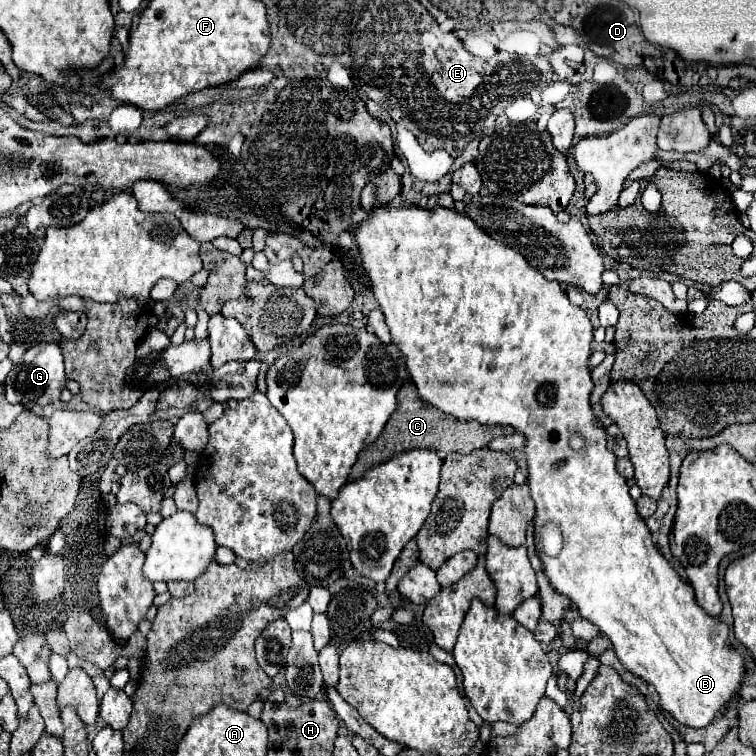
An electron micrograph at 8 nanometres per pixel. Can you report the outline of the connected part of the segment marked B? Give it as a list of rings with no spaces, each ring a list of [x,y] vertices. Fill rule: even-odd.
[[[375,205],[367,213],[369,213],[367,219],[355,229],[355,241],[359,247],[361,263],[363,263],[365,273],[371,279],[375,299],[377,299],[377,303],[379,303],[385,319],[387,319],[393,343],[399,347],[399,351],[403,353],[403,357],[407,361],[407,369],[411,373],[411,379],[419,389],[419,397],[425,403],[429,403],[429,405],[437,407],[439,411],[453,415],[457,419],[471,419],[471,421],[479,421],[485,425],[511,425],[525,435],[525,439],[527,439],[525,457],[527,457],[527,471],[529,471],[527,485],[531,491],[531,499],[535,501],[535,519],[533,519],[535,531],[539,531],[543,527],[543,523],[547,523],[547,521],[557,521],[561,525],[561,531],[563,531],[563,549],[557,557],[547,557],[543,553],[543,547],[539,545],[539,541],[535,537],[537,555],[543,563],[543,571],[549,577],[553,589],[557,593],[569,597],[571,603],[577,607],[579,615],[583,619],[591,621],[595,627],[599,627],[599,631],[603,635],[609,637],[621,665],[627,671],[631,671],[633,675],[639,675],[643,681],[647,681],[655,687],[655,691],[659,693],[659,703],[665,711],[669,711],[679,723],[683,723],[687,727],[709,725],[725,709],[723,705],[737,693],[739,685],[743,683],[745,663],[743,663],[743,657],[737,653],[737,650],[727,643],[727,625],[721,619],[713,619],[711,615],[707,615],[697,605],[691,585],[685,583],[677,575],[677,571],[669,565],[669,561],[659,553],[659,549],[651,541],[651,531],[647,529],[645,521],[639,519],[639,513],[635,509],[635,501],[629,495],[629,485],[627,485],[625,477],[621,477],[617,471],[617,457],[613,451],[607,449],[605,427],[597,427],[597,419],[595,419],[591,403],[589,403],[589,397],[593,391],[593,379],[591,379],[591,371],[587,367],[589,357],[591,357],[591,343],[593,343],[593,327],[591,327],[589,315],[581,307],[575,307],[569,303],[565,291],[559,287],[557,281],[547,281],[535,267],[527,265],[527,261],[521,253],[517,253],[511,247],[491,239],[487,233],[483,233],[483,229],[479,229],[479,225],[475,225],[475,221],[471,221],[467,215],[457,213],[455,209],[447,209],[447,207],[429,209],[429,207],[415,207],[415,205],[411,205],[411,207]],[[573,433],[581,433],[585,437],[583,451],[573,451],[569,447],[569,437]]]

